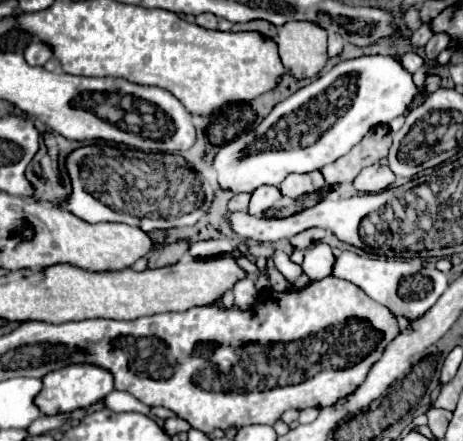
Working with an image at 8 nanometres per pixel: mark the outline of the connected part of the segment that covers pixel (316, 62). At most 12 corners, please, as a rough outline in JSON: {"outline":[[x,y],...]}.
{"outline":[[289,21],[279,57],[297,79],[327,63],[327,33],[313,21]]}

